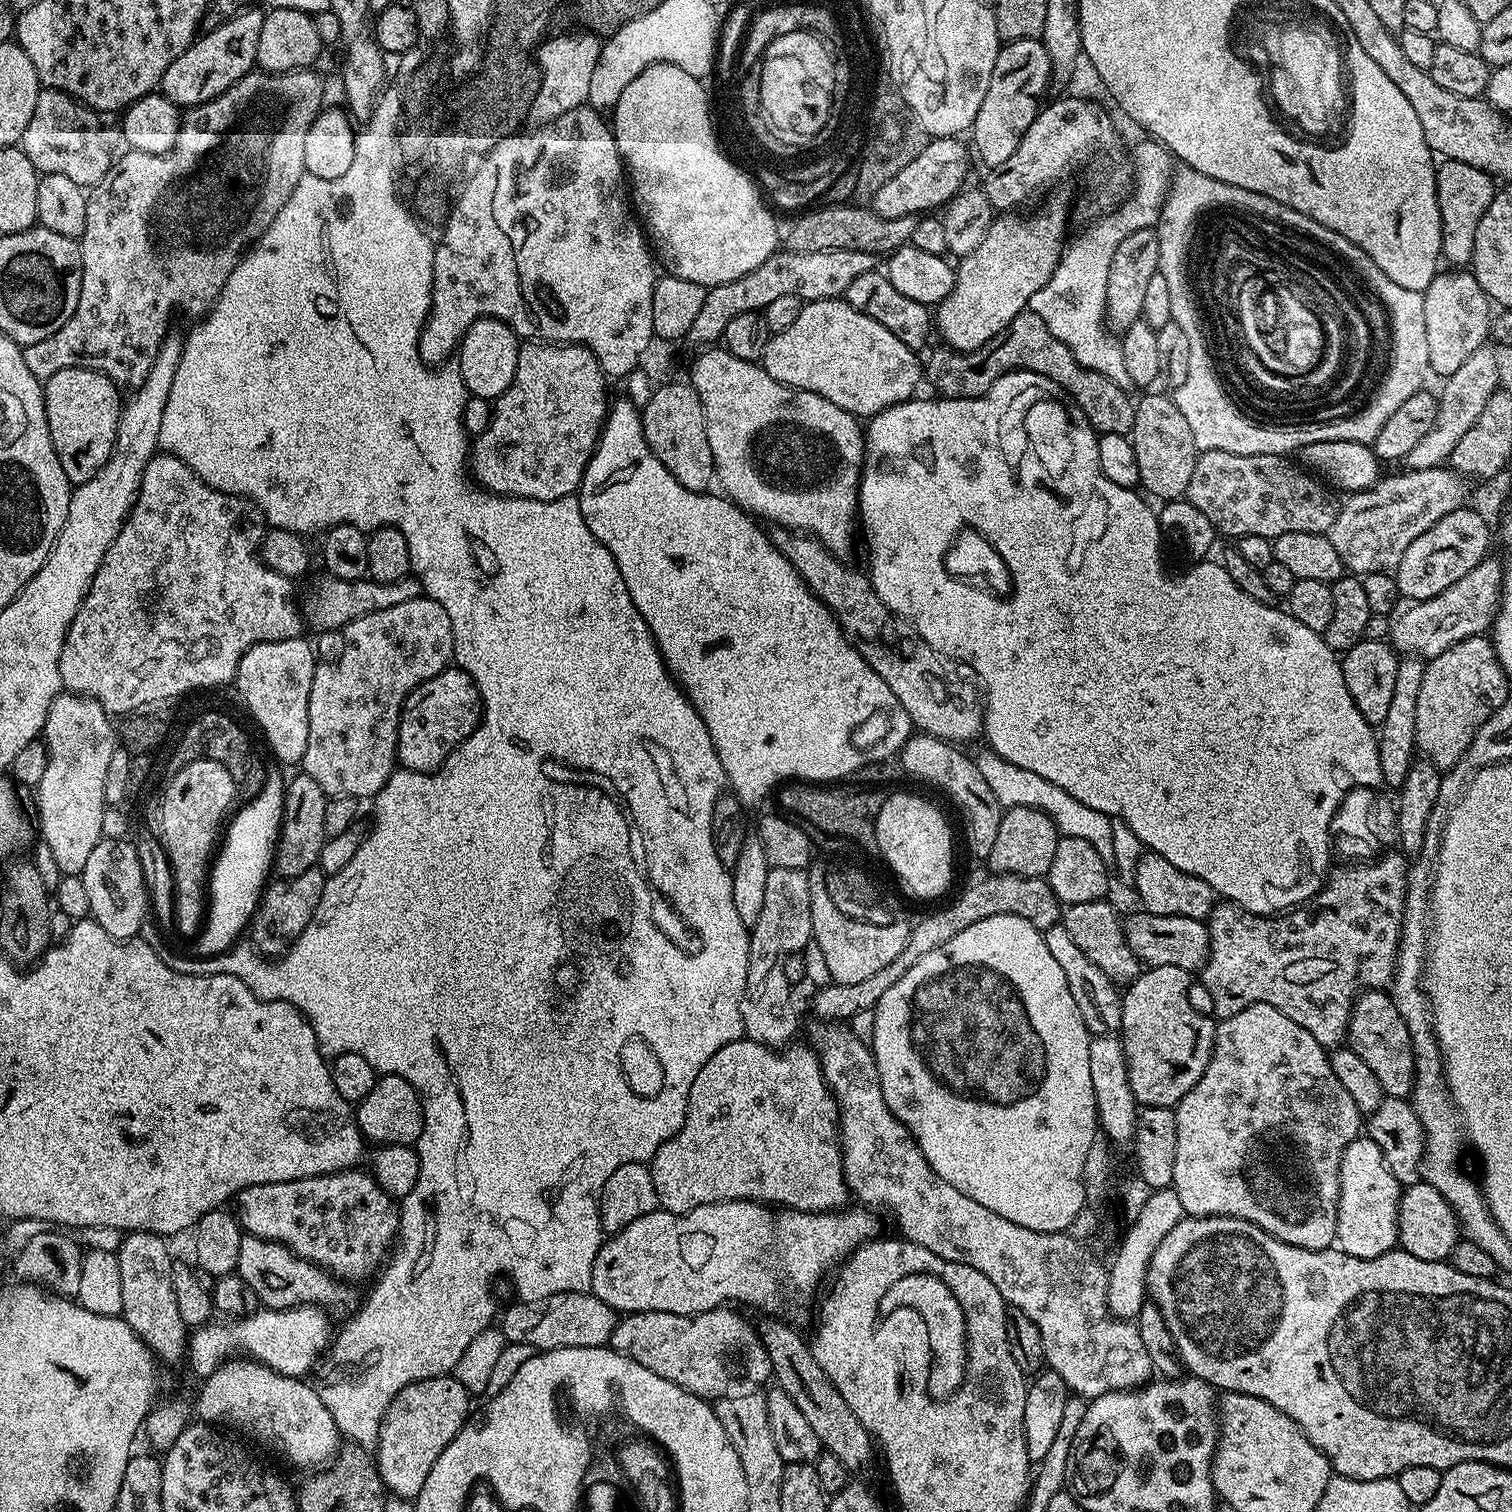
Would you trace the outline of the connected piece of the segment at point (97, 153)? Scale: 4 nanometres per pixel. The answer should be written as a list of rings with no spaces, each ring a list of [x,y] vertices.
[[[41,87],[38,103],[34,106],[34,115],[26,125],[26,134],[22,134],[19,147],[24,149],[26,158],[35,166],[37,173],[49,176],[62,174],[78,182],[88,190],[107,174],[114,163],[114,156],[108,153],[104,145],[104,136],[100,133],[101,117],[85,104],[53,88]]]

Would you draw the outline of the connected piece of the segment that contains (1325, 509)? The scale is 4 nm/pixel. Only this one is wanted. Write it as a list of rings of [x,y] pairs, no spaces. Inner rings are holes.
[[[1226,450],[1200,452],[1186,498],[1198,506],[1210,522],[1214,522],[1221,537],[1258,534],[1273,541],[1291,532],[1327,534],[1334,526],[1340,504],[1315,475],[1309,474],[1303,467],[1295,468],[1292,462],[1289,457],[1274,454],[1243,456]]]

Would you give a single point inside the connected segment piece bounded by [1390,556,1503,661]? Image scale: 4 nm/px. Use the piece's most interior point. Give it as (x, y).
(1467, 608)

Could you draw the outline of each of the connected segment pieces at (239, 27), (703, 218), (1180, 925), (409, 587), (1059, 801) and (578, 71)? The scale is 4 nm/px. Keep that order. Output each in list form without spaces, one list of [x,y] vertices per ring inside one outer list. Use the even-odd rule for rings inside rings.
[[[249,6],[234,18],[224,20],[222,26],[207,29],[203,34],[197,35],[192,45],[178,54],[170,66],[166,66],[166,74],[162,74],[158,85],[159,91],[177,108],[187,110],[210,102],[230,90],[234,82],[256,68],[258,34],[262,34],[263,21],[264,12],[255,6]]]
[[[652,64],[649,68],[644,68],[642,74],[638,74],[638,78],[634,78],[634,82],[630,82],[630,86],[626,86],[626,90],[622,90],[622,98],[618,98],[616,107],[610,116],[610,127],[616,137],[620,155],[626,161],[627,171],[631,173],[630,188],[638,201],[638,216],[654,245],[654,252],[659,263],[663,267],[665,264],[668,267],[665,269],[671,275],[686,278],[686,282],[698,282],[703,288],[710,289],[716,287],[717,284],[734,282],[734,278],[742,278],[742,274],[750,274],[750,270],[762,266],[762,262],[766,262],[766,258],[770,258],[778,251],[778,232],[776,236],[776,220],[772,217],[773,209],[766,203],[765,197],[762,195],[761,189],[754,183],[753,177],[743,167],[733,163],[726,155],[725,149],[718,139],[717,129],[714,127],[713,113],[712,116],[708,113],[708,96],[704,93],[704,86],[701,81],[686,74],[686,70],[682,70],[678,66]]]
[[[1137,910],[1133,916],[1125,915],[1123,922],[1126,942],[1141,965],[1150,968],[1182,966],[1182,970],[1196,974],[1208,963],[1208,925],[1203,920]]]
[[[327,574],[320,577],[312,584],[312,589],[302,596],[302,615],[307,627],[317,628],[320,632],[332,632],[344,629],[351,620],[362,618],[366,614],[374,614],[378,610],[387,610],[390,606],[398,606],[402,602],[410,602],[422,595],[420,581],[409,574],[400,581],[382,582],[369,578],[362,580],[343,580]]]
[[[991,750],[983,751],[975,753],[974,756],[978,774],[986,778],[986,786],[990,786],[994,798],[998,798],[1001,809],[1007,810],[1014,806],[1037,808],[1055,822],[1056,831],[1061,836],[1086,838],[1086,842],[1090,842],[1090,846],[1094,846],[1094,850],[1098,850],[1098,854],[1105,857],[1115,850],[1116,832],[1112,829],[1113,817],[1102,814],[1098,810],[1090,810],[1090,806],[1082,806],[1082,802],[1078,802],[1078,798],[1072,797],[1071,794],[1066,794],[1062,786],[1054,786],[1054,782],[1046,782],[1046,778],[1041,778],[1039,774],[1022,770],[1022,766],[1014,766],[1006,762]]]
[[[588,32],[560,36],[557,40],[548,38],[541,43],[538,49],[540,89],[530,109],[531,115],[537,116],[537,121],[556,120],[587,101],[590,94],[590,78],[594,75],[594,66],[598,66],[598,54],[602,43],[599,35]]]

